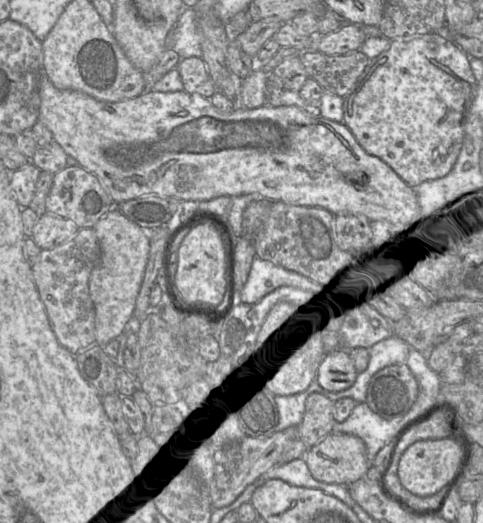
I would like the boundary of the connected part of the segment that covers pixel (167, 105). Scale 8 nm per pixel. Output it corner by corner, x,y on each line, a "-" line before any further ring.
43,74
39,83
39,97
38,120
48,128
53,138
68,156
76,159
80,167
93,173
101,181
106,192
114,202
114,207
119,203
148,195
170,196
176,197
181,201
202,202
220,196
236,197
257,194
264,197
264,199
279,201
289,205
320,207
329,211
334,216
362,215
371,222
380,221
393,225
417,225
424,220
424,203
416,190
408,186
381,159
366,153
344,123
336,123
322,116
312,116
296,106
271,107
264,105
256,109
242,108
233,110
232,112
221,112
211,103
210,99
199,94
190,94
184,90
157,92
152,89
147,89
141,95
131,99
106,102
79,91
57,89

